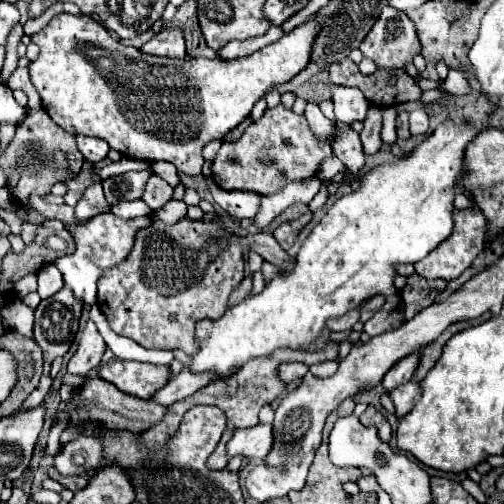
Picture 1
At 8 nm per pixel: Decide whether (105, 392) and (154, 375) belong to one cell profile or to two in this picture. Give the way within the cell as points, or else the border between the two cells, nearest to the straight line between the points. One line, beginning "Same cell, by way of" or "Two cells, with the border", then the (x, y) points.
Two cells, with the border (95, 373), (97, 377), (111, 382), (116, 388), (119, 388), (126, 394), (146, 400), (151, 399)

